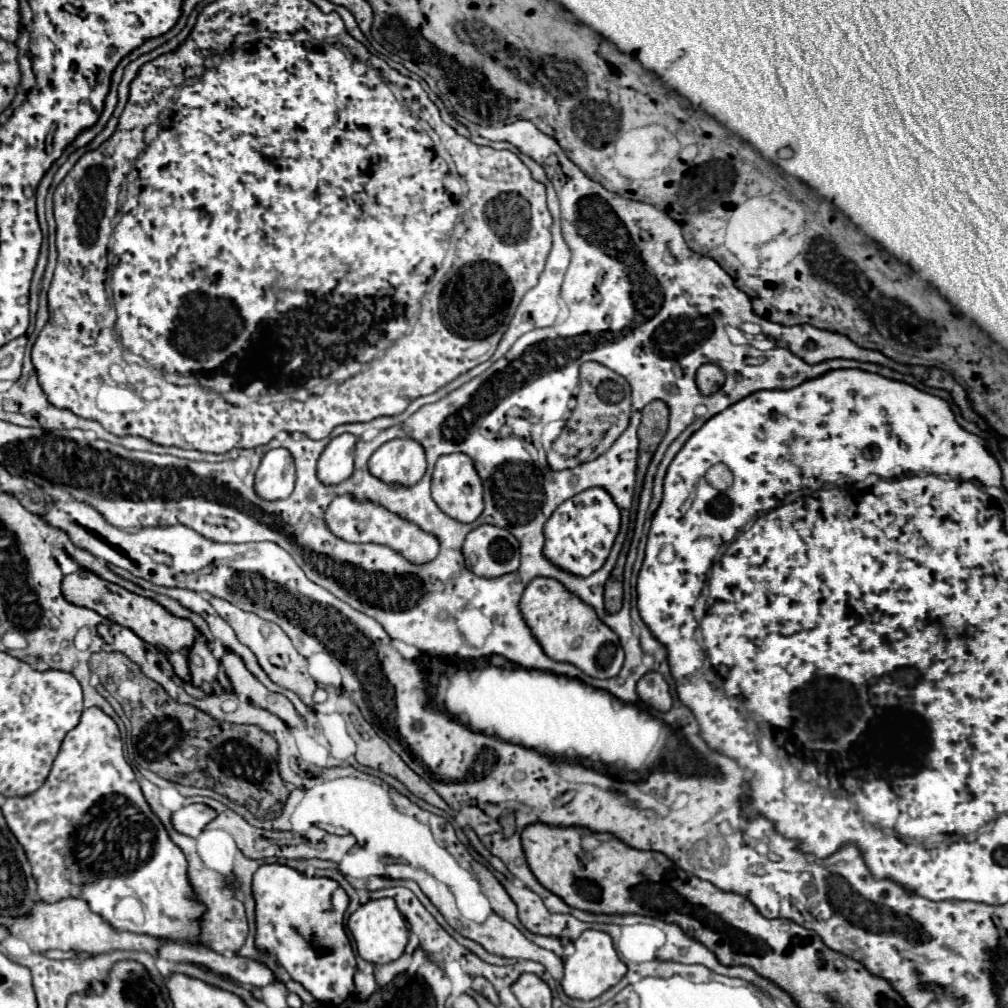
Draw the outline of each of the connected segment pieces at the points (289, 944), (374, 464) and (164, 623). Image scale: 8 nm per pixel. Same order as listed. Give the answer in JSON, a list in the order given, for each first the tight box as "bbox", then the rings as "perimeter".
[{"bbox":[254,863,356,1005],"perimeter":[[[266,863],[254,873],[254,897],[256,897],[256,945],[276,957],[276,961],[290,973],[318,1001],[340,1005],[350,993],[354,993],[356,957],[350,939],[344,931],[344,913],[350,897],[338,881],[328,877],[306,877],[296,869],[280,863]]]},{"bbox":[370,439,426,485],"perimeter":[[[392,439],[380,445],[370,461],[370,473],[386,483],[414,485],[426,473],[424,447],[414,439]]]},{"bbox":[62,569,196,681],"perimeter":[[[78,569],[76,573],[64,575],[62,579],[62,595],[66,601],[74,603],[74,605],[82,605],[88,609],[94,609],[96,613],[124,625],[130,627],[140,639],[144,639],[150,645],[156,645],[160,649],[164,649],[168,653],[168,659],[176,671],[176,675],[184,681],[190,681],[190,671],[188,671],[188,649],[194,643],[194,631],[196,627],[192,625],[192,621],[182,619],[172,615],[170,611],[166,611],[160,603],[156,603],[154,599],[130,593],[128,589],[104,581],[102,577],[96,577],[96,573],[88,573],[86,569]]]}]

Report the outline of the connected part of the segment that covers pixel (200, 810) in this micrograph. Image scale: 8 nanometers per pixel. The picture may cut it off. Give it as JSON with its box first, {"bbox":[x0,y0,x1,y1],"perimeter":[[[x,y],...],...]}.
{"bbox":[172,803,216,837],"perimeter":[[[194,803],[194,805],[186,805],[180,811],[176,811],[172,815],[172,823],[174,827],[188,835],[188,837],[198,837],[202,833],[202,829],[216,817],[216,811],[204,803]]]}

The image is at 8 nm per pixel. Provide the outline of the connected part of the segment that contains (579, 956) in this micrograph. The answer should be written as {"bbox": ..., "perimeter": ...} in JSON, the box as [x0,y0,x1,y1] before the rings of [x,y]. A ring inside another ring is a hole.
{"bbox":[562,929,626,999],"perimeter":[[[588,929],[584,931],[576,941],[576,951],[574,955],[564,959],[564,979],[562,979],[562,987],[564,993],[568,997],[574,999],[594,999],[598,995],[602,995],[606,989],[610,989],[612,985],[616,985],[624,973],[626,973],[626,965],[620,961],[614,945],[612,945],[612,937],[604,931],[596,931],[596,929]]]}

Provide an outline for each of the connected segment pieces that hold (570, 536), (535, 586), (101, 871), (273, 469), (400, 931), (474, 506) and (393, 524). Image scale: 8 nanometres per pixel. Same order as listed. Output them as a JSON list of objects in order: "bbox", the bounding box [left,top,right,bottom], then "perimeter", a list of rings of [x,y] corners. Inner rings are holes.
[{"bbox":[544,487,620,577],"perimeter":[[[590,487],[568,501],[564,501],[544,525],[546,545],[544,555],[564,571],[580,577],[588,577],[598,571],[610,555],[614,539],[620,529],[620,509],[612,501],[610,493],[600,487]]]},{"bbox":[520,577,624,679],"perimeter":[[[536,577],[526,587],[520,601],[520,609],[550,659],[572,663],[590,677],[598,679],[616,677],[622,669],[624,651],[618,635],[596,617],[590,605],[570,593],[560,581],[550,577]]]},{"bbox":[2,707,204,943],"perimeter":[[[100,707],[86,709],[80,723],[66,735],[44,785],[26,797],[6,797],[2,815],[26,851],[40,901],[56,903],[68,897],[84,899],[92,913],[100,915],[116,931],[146,933],[182,943],[194,943],[198,939],[198,917],[204,913],[204,907],[194,897],[188,883],[186,857],[146,803],[136,775],[124,759],[118,725]],[[124,897],[136,897],[140,901],[144,915],[140,925],[116,917],[116,905]]]},{"bbox":[256,449,296,499],"perimeter":[[[270,449],[256,473],[256,493],[262,499],[286,499],[294,489],[296,469],[288,449]]]},{"bbox":[348,899,408,965],"perimeter":[[[376,899],[360,905],[348,919],[348,929],[356,939],[358,955],[374,965],[384,965],[398,959],[408,943],[408,923],[392,899]]]},{"bbox":[432,453,484,523],"perimeter":[[[466,453],[442,455],[436,461],[434,475],[432,475],[432,499],[446,515],[462,523],[472,523],[480,517],[480,513],[484,511],[484,489],[482,489],[480,475],[474,467],[474,461]]]},{"bbox":[326,493,440,565],"perimeter":[[[348,493],[334,497],[330,507],[326,509],[326,523],[332,529],[332,533],[344,541],[350,541],[350,543],[382,543],[382,545],[388,545],[394,551],[402,553],[408,561],[418,563],[418,565],[432,561],[440,549],[440,543],[436,541],[436,537],[432,537],[432,533],[424,533],[424,529],[420,529],[416,523],[402,519],[400,515],[384,509],[380,503],[358,501],[356,497],[352,497]]]}]

